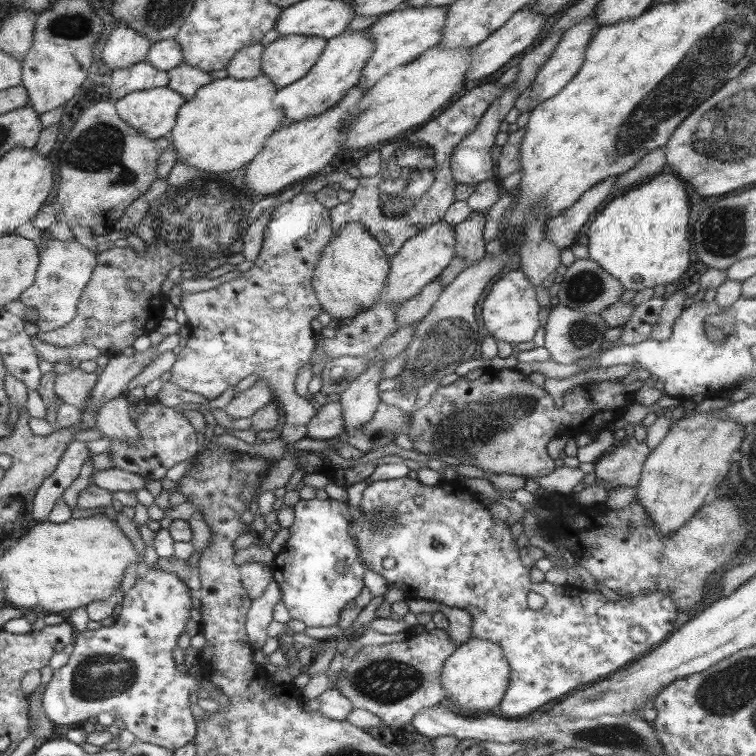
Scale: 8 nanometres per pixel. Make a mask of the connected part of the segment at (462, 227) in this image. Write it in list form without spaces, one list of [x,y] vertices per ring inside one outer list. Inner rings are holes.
[[[472,212],[463,222],[455,225],[457,255],[465,258],[469,266],[483,260],[486,253],[484,240],[485,214]]]

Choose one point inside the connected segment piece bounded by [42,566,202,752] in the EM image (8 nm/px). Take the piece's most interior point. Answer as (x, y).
(127, 669)

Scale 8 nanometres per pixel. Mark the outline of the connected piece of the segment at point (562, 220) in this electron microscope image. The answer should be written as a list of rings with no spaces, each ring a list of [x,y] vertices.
[[[614,176],[596,184],[595,187],[583,194],[574,207],[570,207],[550,218],[548,227],[546,227],[548,240],[562,250],[571,248],[576,244],[580,228],[588,222],[590,214],[608,198],[609,194],[612,194],[616,188],[618,177],[620,176]]]

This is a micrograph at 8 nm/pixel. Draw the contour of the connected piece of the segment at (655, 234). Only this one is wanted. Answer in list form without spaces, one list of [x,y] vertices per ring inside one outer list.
[[[663,171],[623,192],[590,224],[589,260],[620,280],[624,290],[644,290],[672,284],[690,268],[690,202],[684,182]]]

